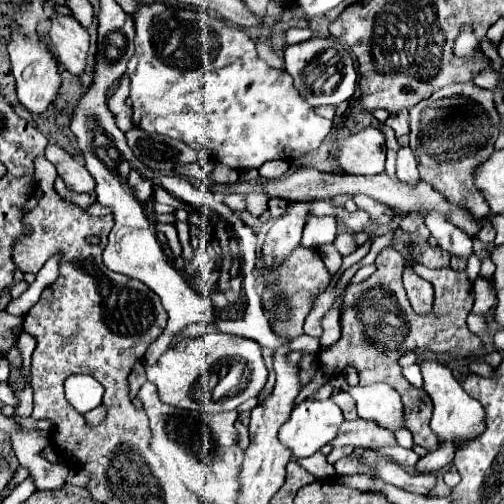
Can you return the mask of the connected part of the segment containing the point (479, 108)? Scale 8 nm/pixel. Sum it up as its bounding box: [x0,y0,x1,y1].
[410,82,500,218]

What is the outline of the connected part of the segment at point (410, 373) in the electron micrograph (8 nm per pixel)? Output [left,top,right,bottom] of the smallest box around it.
[402,364,422,388]

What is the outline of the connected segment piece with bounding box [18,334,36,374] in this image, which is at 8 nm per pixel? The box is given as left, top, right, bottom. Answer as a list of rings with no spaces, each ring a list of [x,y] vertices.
[[[22,334],[22,336],[20,336],[20,342],[18,342],[18,346],[20,346],[22,358],[24,358],[24,372],[28,374],[28,372],[30,372],[30,356],[32,356],[32,352],[34,352],[34,346],[36,346],[36,342],[34,342],[34,338],[32,338],[32,336],[28,336],[28,334]]]

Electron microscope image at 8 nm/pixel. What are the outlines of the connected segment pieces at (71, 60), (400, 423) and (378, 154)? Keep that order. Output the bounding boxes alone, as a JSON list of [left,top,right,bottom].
[[48,16,90,76],[348,384,404,432],[340,128,386,174]]

